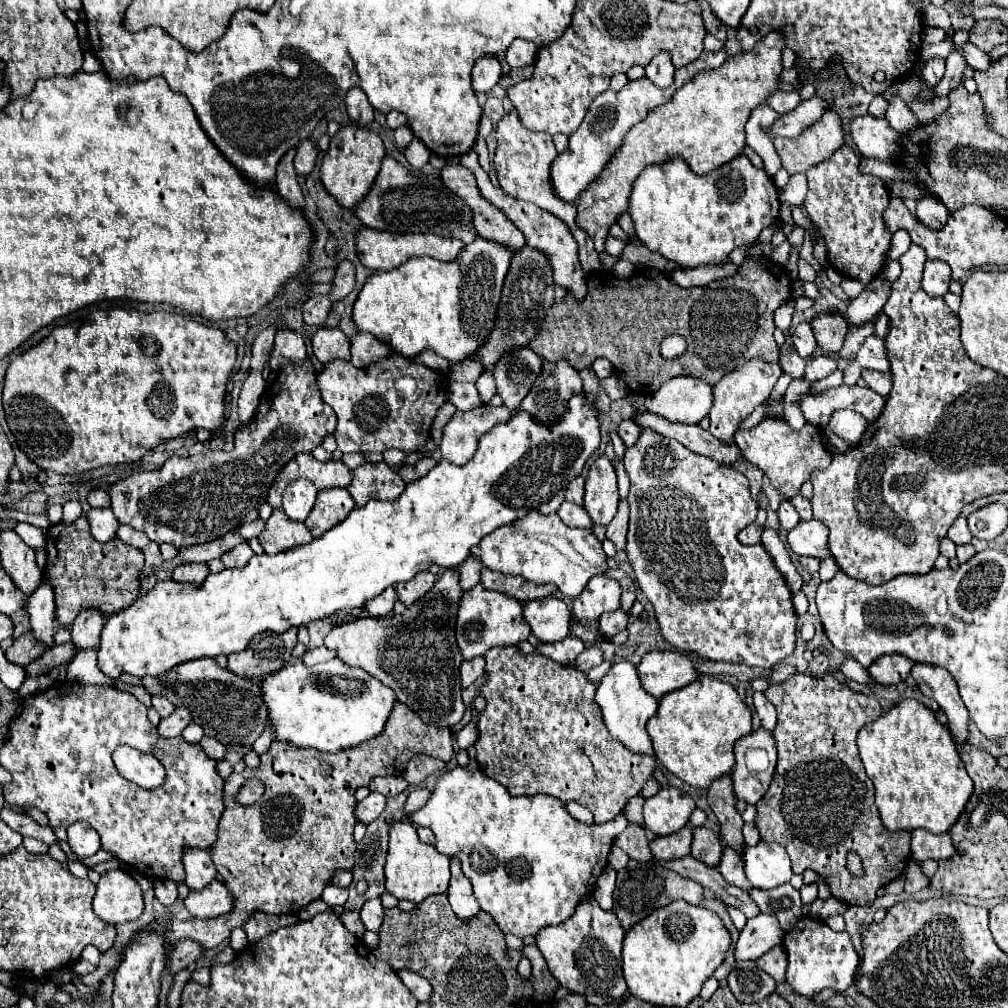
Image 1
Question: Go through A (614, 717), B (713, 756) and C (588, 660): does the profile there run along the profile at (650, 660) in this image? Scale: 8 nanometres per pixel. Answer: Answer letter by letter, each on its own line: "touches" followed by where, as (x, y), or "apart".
A: touches (642, 686)
B: touches (679, 688)
C: apart

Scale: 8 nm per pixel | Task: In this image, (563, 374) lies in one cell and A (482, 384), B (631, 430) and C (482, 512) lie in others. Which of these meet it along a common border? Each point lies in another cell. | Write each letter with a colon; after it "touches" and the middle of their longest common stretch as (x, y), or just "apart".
A: apart
B: apart
C: touches (557, 419)

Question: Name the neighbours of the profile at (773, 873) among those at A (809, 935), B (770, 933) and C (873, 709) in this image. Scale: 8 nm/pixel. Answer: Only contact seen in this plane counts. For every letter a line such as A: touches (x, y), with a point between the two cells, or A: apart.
A: apart
B: apart
C: touches (785, 850)

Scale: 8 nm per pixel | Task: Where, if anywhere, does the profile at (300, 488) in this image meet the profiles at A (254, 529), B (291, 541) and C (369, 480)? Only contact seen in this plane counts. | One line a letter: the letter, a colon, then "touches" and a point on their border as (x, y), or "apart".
A: apart
B: touches (290, 518)
C: apart

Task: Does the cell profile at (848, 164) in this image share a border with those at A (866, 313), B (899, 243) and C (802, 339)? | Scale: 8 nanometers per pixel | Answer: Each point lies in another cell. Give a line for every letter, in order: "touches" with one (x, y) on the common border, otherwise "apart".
A: touches (870, 280)
B: touches (886, 247)
C: apart

